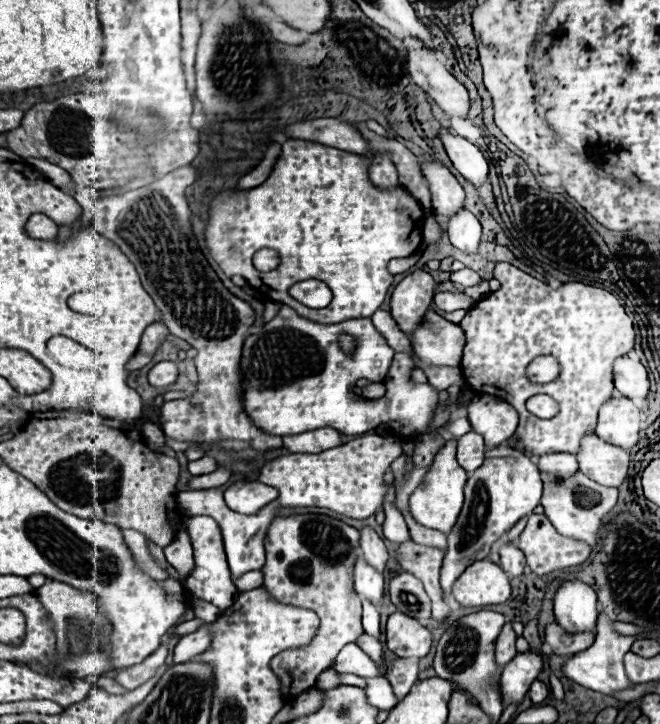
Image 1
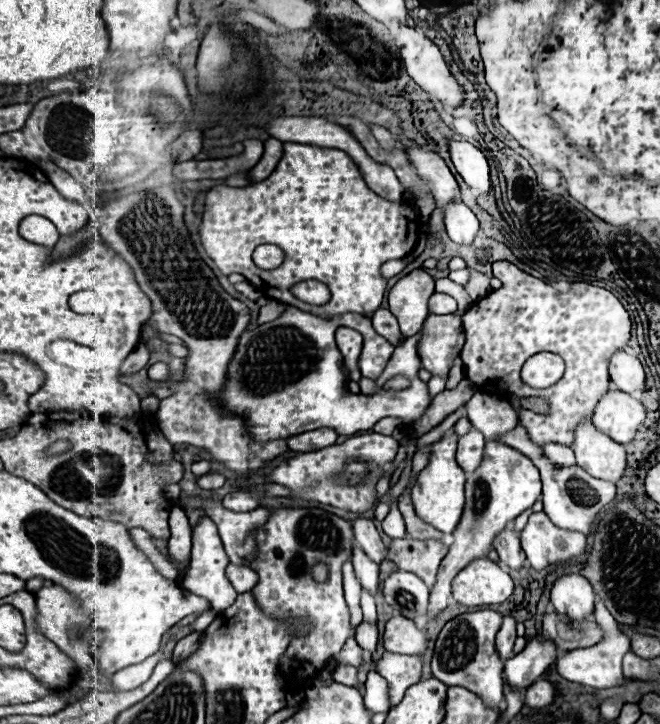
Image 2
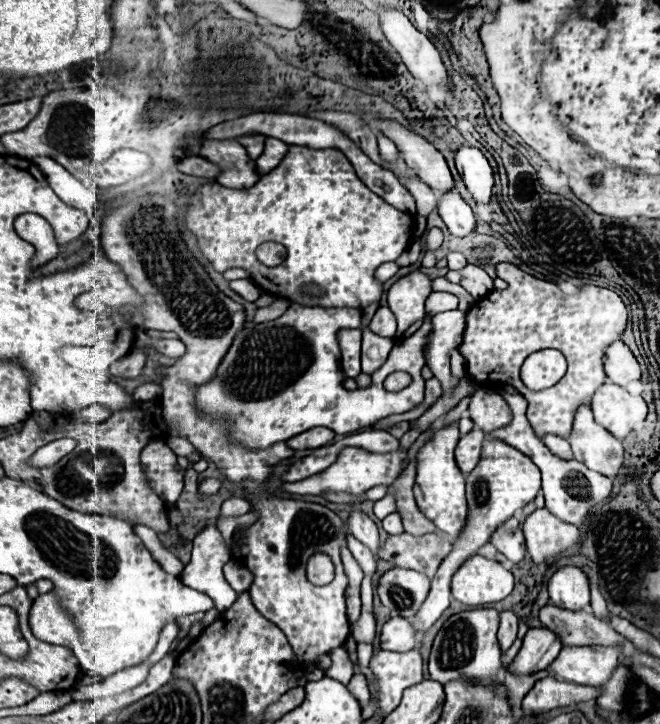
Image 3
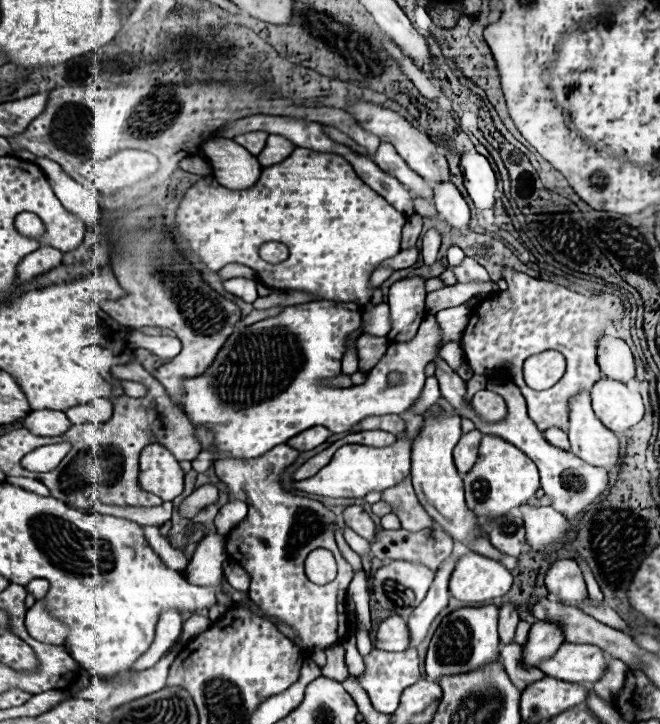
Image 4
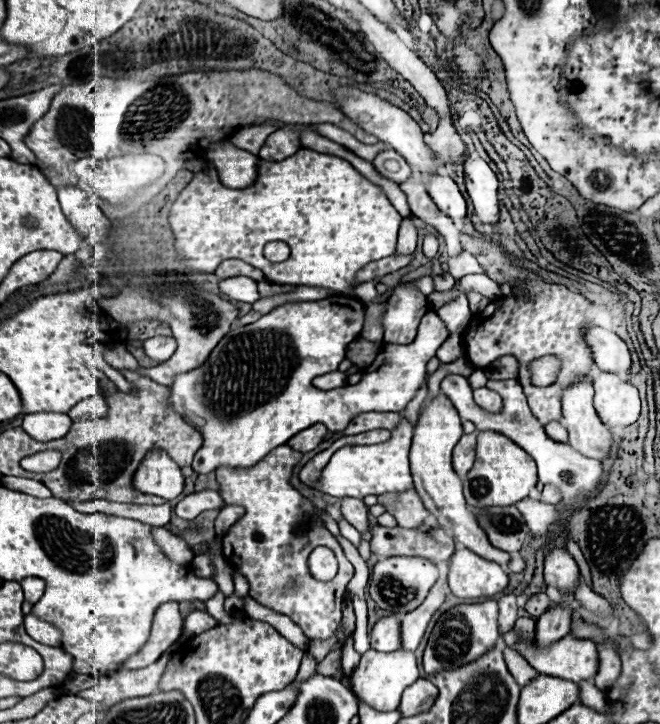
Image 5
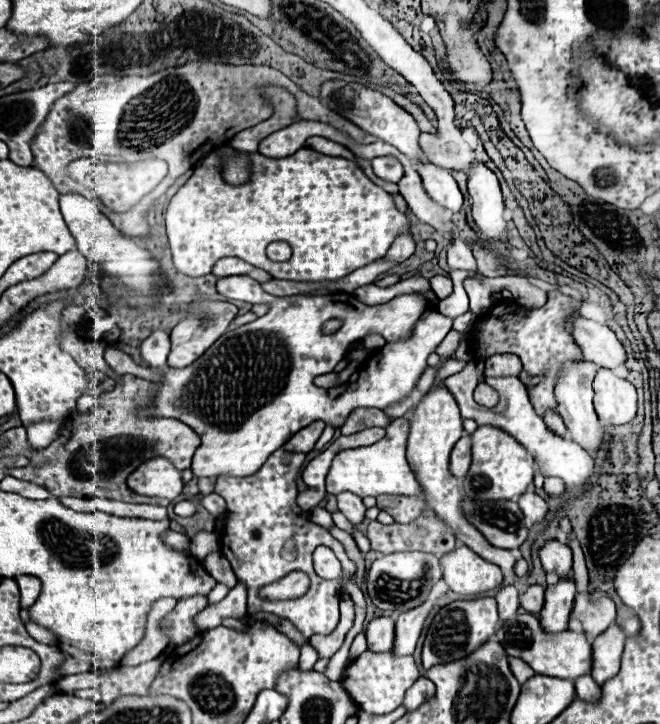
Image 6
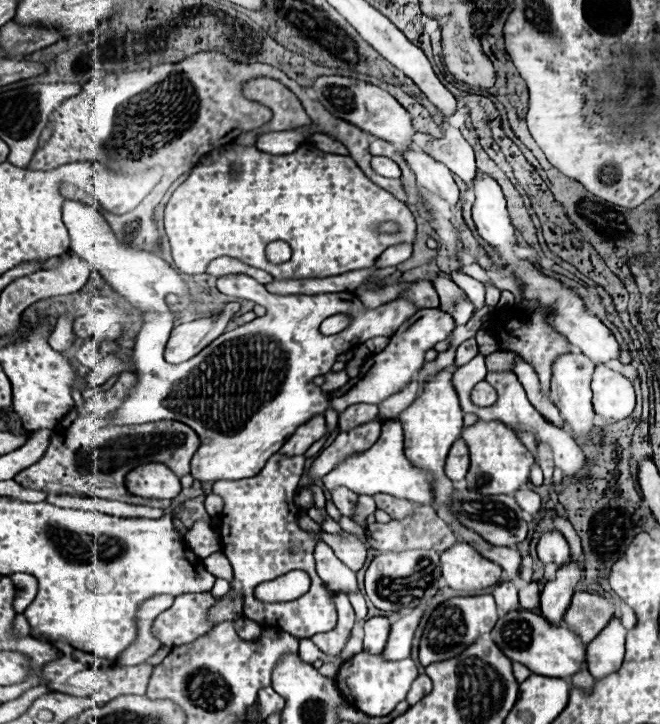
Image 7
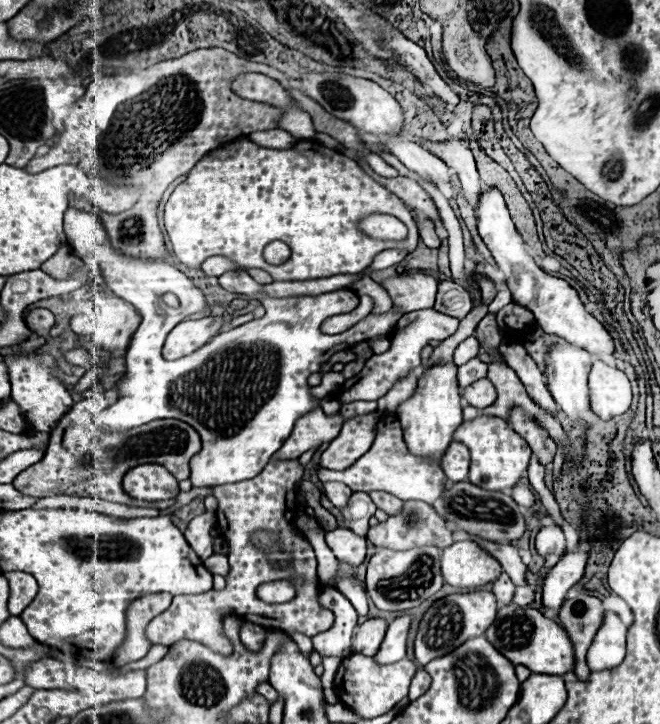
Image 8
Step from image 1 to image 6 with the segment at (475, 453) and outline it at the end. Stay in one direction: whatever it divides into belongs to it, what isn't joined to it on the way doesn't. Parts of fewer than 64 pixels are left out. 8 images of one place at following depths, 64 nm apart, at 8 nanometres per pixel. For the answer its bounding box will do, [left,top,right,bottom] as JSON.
[450,434,472,478]

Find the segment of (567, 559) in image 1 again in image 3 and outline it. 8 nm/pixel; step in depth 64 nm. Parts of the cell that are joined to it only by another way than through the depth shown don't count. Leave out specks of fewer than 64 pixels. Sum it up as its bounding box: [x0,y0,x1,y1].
[522,508,582,564]

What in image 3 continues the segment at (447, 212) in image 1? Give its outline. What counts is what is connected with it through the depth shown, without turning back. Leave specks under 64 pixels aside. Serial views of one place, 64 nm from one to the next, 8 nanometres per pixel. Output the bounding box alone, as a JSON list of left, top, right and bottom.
[372,120,454,196]

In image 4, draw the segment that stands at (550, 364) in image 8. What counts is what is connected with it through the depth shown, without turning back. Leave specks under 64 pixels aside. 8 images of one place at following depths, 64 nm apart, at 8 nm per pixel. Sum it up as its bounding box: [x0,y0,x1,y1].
[570,394,620,470]

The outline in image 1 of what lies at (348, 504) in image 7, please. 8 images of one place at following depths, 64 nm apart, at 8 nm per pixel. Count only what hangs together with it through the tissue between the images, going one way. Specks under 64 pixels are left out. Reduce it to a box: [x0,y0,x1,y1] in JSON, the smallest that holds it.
[360,528,388,572]

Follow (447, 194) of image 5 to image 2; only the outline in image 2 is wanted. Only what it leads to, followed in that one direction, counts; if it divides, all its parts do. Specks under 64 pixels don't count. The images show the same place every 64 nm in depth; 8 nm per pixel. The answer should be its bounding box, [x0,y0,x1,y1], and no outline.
[444,200,480,246]

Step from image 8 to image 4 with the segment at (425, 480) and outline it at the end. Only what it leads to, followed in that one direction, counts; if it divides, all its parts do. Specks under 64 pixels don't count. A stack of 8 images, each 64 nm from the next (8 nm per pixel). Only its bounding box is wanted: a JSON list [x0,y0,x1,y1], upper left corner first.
[294,432,410,498]

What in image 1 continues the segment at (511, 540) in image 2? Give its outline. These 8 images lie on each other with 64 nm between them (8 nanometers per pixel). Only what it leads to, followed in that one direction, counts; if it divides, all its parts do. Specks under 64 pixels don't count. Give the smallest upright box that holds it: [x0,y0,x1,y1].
[500,542,526,578]

